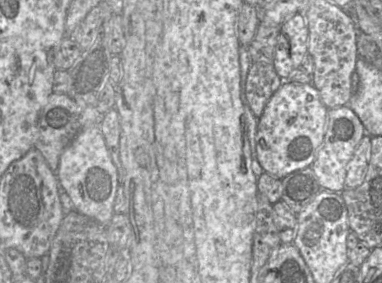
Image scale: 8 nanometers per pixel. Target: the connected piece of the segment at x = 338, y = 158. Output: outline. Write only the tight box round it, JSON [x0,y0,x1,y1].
[311,105,366,193]

